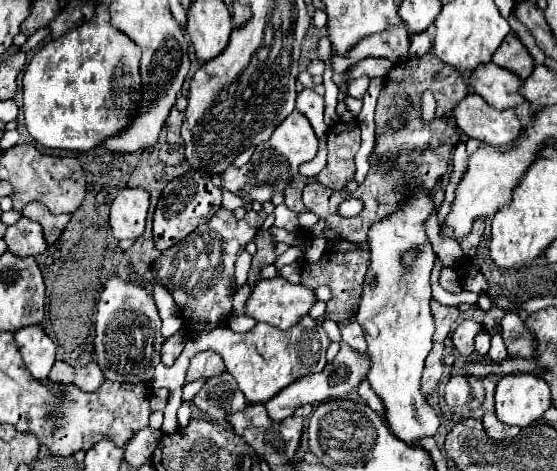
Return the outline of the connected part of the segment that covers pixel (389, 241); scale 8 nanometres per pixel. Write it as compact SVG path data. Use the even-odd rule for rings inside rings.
M419 190L405 206L405 210L399 210L397 214L391 214L389 218L377 222L373 230L369 230L369 244L371 244L371 268L367 272L367 282L363 286L363 298L359 302L357 310L357 322L363 328L365 340L367 340L367 352L371 356L371 370L369 370L369 384L373 392L381 398L385 406L385 420L389 424L389 430L393 436L403 440L409 446L417 446L417 442L425 436L435 436L439 428L439 418L435 410L429 406L425 396L421 394L421 372L423 372L423 362L431 350L431 338L435 332L435 320L431 314L431 286L429 286L429 274L433 270L433 264L437 260L427 236L423 222L425 218L433 212L433 202L431 196L425 194L425 190ZM419 248L417 262L405 270L399 266L399 258L403 252Z

